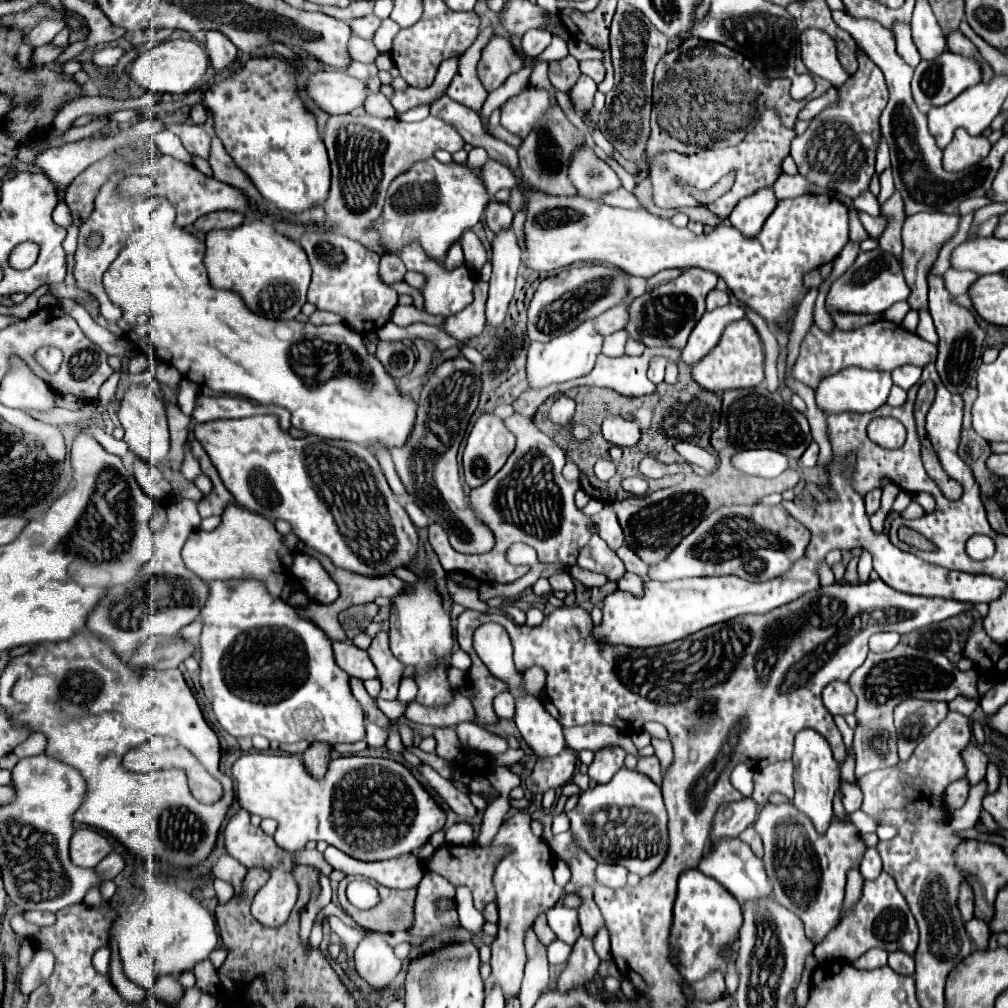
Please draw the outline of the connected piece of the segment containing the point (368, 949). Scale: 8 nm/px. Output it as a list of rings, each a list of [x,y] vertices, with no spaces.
[[[368,934],[356,950],[358,974],[378,992],[388,992],[390,982],[400,972],[402,962],[378,934]]]

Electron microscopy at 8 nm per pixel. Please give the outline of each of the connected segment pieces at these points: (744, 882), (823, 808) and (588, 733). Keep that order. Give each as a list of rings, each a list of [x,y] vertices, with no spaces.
[[[738,838],[722,840],[716,846],[712,846],[710,852],[704,854],[698,870],[704,872],[706,876],[718,880],[728,892],[732,892],[732,896],[740,904],[744,904],[746,900],[758,900],[758,898],[764,898],[764,896],[772,894],[772,888],[770,888],[770,882],[766,878],[762,860],[756,858],[754,852],[750,850],[750,846],[746,842],[742,842],[742,840],[738,840]]]
[[[800,730],[794,742],[794,804],[800,812],[804,812],[818,832],[826,832],[832,820],[832,800],[840,788],[840,766],[832,756],[830,744],[812,730]]]
[[[584,724],[582,728],[568,728],[568,730],[564,728],[564,736],[566,736],[566,744],[578,752],[582,748],[596,752],[604,746],[622,746],[626,752],[638,754],[630,736],[618,732],[608,724]]]

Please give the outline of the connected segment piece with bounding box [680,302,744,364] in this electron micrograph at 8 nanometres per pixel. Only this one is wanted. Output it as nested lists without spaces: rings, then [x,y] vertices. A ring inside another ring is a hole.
[[[734,302],[728,306],[716,308],[712,312],[706,312],[696,324],[696,328],[692,330],[688,344],[680,354],[680,360],[686,364],[696,364],[702,356],[706,356],[718,344],[724,328],[730,322],[736,322],[742,318],[744,318],[744,308]]]

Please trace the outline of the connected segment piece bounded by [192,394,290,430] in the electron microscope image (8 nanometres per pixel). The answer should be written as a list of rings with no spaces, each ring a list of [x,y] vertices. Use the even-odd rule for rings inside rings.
[[[198,396],[194,404],[194,420],[196,422],[208,422],[208,420],[220,420],[220,418],[246,418],[254,414],[278,414],[280,426],[290,428],[290,412],[280,406],[260,406],[246,398],[238,396]]]

